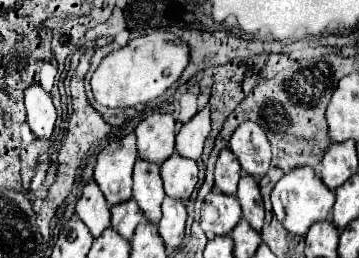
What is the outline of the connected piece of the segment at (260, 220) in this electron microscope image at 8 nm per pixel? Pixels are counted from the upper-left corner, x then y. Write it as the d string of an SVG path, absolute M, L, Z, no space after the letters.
M242 174L240 182L238 182L236 198L242 204L242 218L254 230L260 232L262 230L262 224L264 224L264 204L262 204L262 196L260 196L258 182L252 176Z

